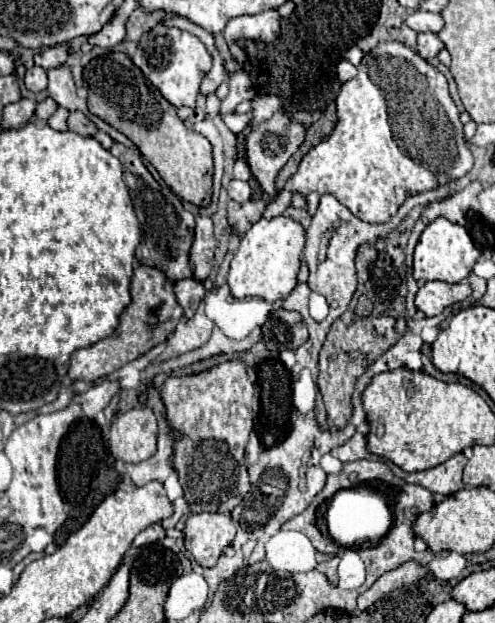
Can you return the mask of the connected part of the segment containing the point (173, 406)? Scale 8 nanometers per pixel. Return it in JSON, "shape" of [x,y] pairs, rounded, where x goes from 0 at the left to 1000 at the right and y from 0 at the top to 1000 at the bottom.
{"shape":[[[469,576],[457,583],[440,583],[436,589],[396,599],[396,602],[368,602],[368,605],[339,605],[323,624],[327,650],[335,660],[339,682],[368,695],[364,705],[352,705],[352,727],[347,727],[347,750],[364,766],[364,778],[372,785],[372,798],[380,804],[384,823],[465,823],[505,788],[505,769],[493,743],[493,727],[501,714],[501,701],[513,689],[513,618],[501,612],[497,583],[489,576]]]}

